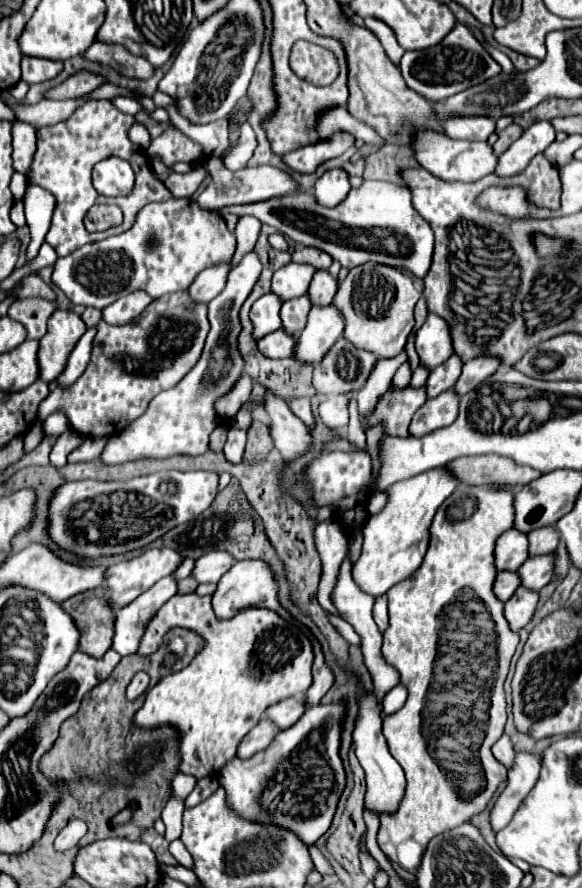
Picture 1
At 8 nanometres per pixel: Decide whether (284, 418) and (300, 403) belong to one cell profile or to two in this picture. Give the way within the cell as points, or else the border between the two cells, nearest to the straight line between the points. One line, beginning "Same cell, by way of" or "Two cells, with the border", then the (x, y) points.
Two cells, with the border (288, 403), (289, 408), (309, 428)

